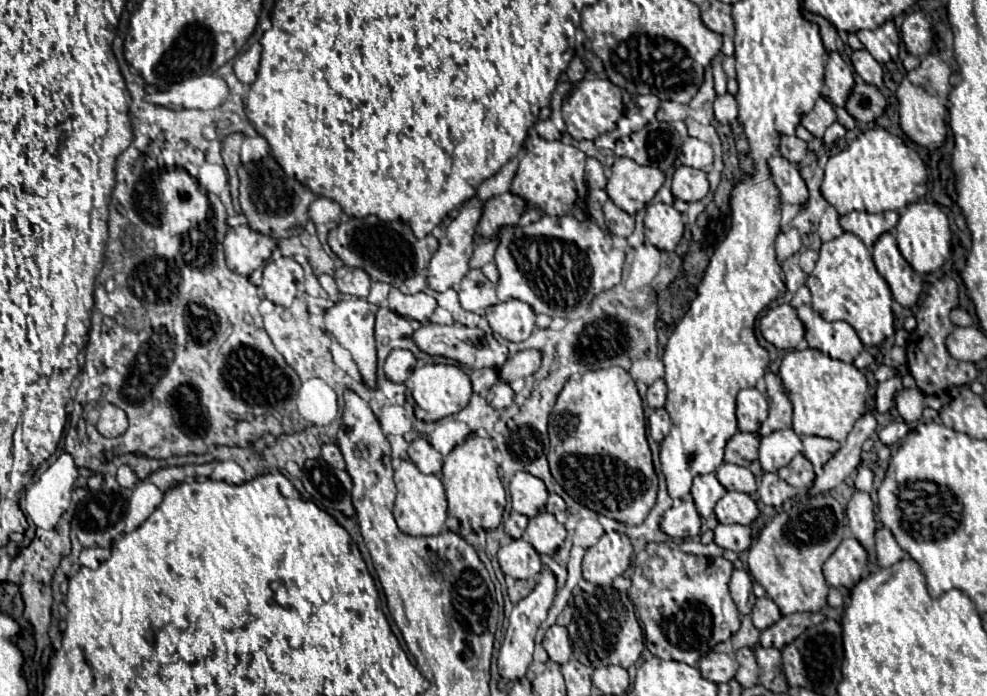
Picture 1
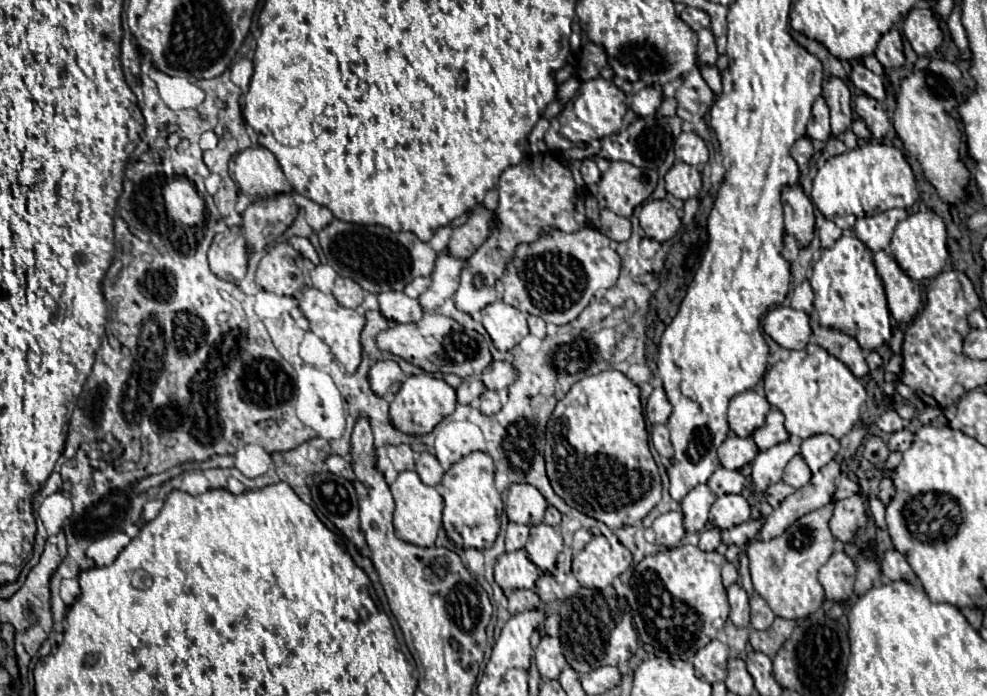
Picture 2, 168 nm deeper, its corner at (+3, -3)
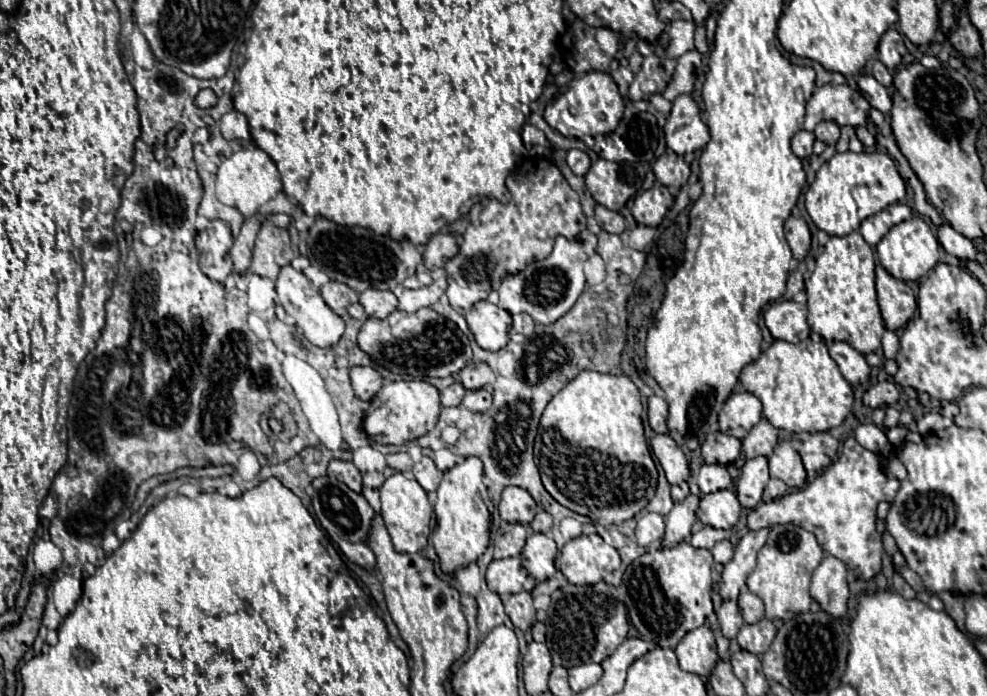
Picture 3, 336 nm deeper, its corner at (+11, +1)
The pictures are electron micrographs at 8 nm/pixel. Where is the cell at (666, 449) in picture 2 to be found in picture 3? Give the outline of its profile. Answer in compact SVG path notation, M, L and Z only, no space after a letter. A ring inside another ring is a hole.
M654 435L652 449L658 457L670 485L680 485L690 477L690 461L682 447L670 435Z

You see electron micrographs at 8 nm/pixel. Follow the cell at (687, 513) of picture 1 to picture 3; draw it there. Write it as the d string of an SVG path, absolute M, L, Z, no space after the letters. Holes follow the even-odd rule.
M646 513L638 519L634 537L640 547L648 547L654 541L660 541L664 537L664 517L660 517L658 513Z

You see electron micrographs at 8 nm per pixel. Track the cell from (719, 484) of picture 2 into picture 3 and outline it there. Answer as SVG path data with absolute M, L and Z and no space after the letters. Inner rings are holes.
M704 463L700 469L700 493L714 493L720 489L728 489L732 485L732 477L724 465L708 465Z

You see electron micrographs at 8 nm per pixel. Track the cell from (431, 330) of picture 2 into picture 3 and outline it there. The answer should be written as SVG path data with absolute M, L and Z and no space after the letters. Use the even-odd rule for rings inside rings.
M426 307L416 313L394 311L386 319L368 317L358 333L358 347L370 359L398 375L412 377L448 377L456 375L472 361L472 349L466 335L446 317Z

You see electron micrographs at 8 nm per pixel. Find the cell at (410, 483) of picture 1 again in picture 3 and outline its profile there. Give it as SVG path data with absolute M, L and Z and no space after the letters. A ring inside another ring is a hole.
M394 473L380 487L380 501L382 501L380 515L392 537L394 549L398 553L420 553L426 547L428 533L430 533L428 525L430 525L430 517L432 517L432 505L428 501L426 491L420 487L420 483L414 479L408 479L402 473Z

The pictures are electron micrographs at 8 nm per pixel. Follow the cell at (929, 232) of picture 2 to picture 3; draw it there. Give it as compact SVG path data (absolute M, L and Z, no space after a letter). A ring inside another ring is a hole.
M914 215L912 219L902 221L896 227L892 227L882 237L882 241L876 245L876 251L878 251L880 265L892 277L896 277L900 281L916 281L916 279L924 277L938 263L938 239L934 237L928 223L918 215Z

